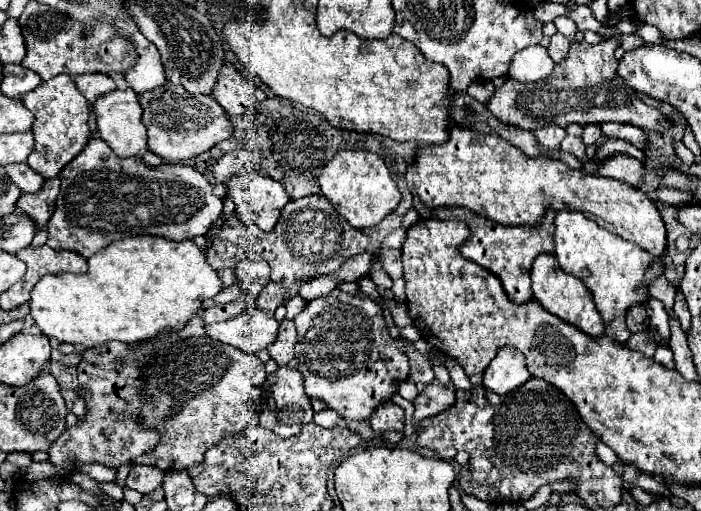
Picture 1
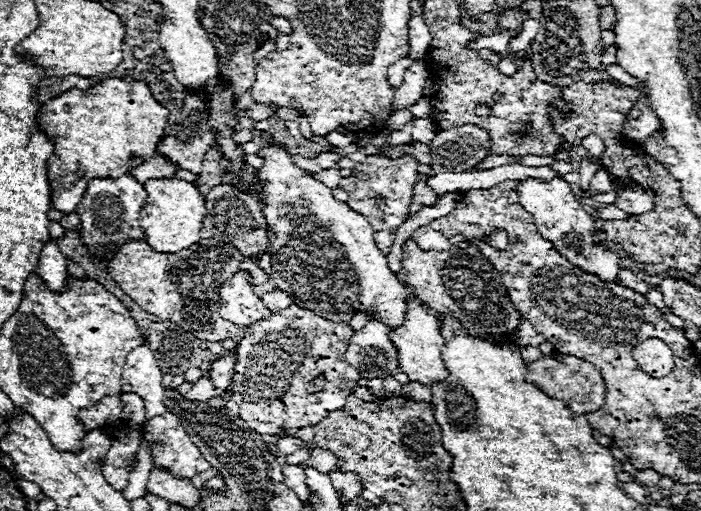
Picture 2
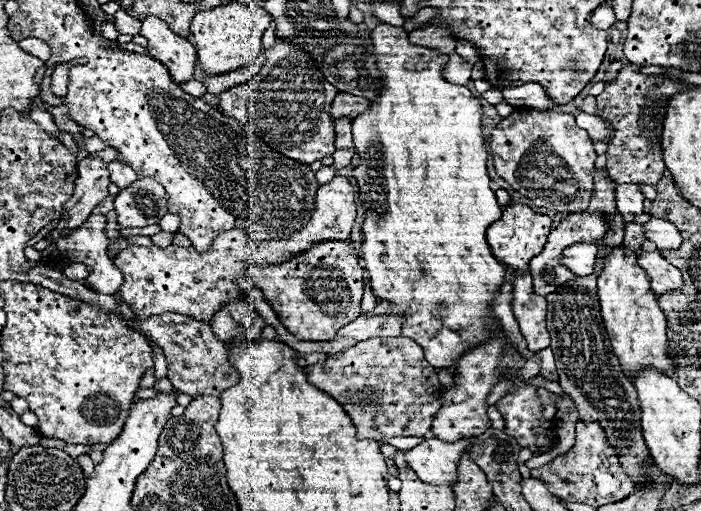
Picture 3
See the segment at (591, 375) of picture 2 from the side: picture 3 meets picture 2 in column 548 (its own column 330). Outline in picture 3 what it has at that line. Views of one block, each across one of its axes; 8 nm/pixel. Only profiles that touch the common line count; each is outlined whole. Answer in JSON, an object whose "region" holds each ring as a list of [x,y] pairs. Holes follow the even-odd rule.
{"region":[[[370,338],[358,342],[356,346],[330,354],[326,360],[302,368],[308,382],[322,390],[324,394],[336,398],[346,414],[356,426],[358,438],[372,438],[376,442],[386,442],[394,436],[426,436],[432,428],[434,418],[442,406],[442,384],[438,380],[436,368],[424,360],[422,348],[410,338]]]}

